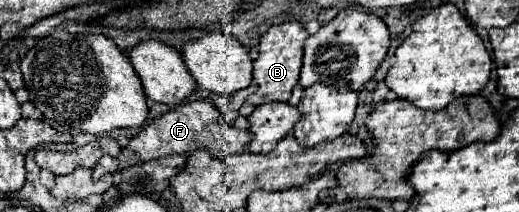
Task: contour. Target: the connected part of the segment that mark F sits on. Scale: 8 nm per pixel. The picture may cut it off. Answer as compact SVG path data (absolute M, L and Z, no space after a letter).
M189 101L185 105L179 105L173 111L167 111L159 119L151 121L145 129L141 129L139 135L135 135L129 141L129 145L117 157L105 155L93 167L93 179L97 181L105 173L115 173L115 171L121 171L129 165L145 163L145 161L151 161L151 159L161 159L161 157L167 157L167 155L173 155L173 153L189 155L197 149L205 149L211 155L215 155L217 159L225 159L229 155L245 153L251 139L253 139L253 135L249 131L239 131L239 129L227 125L225 119L221 119L221 113L213 103L209 103L209 101Z

